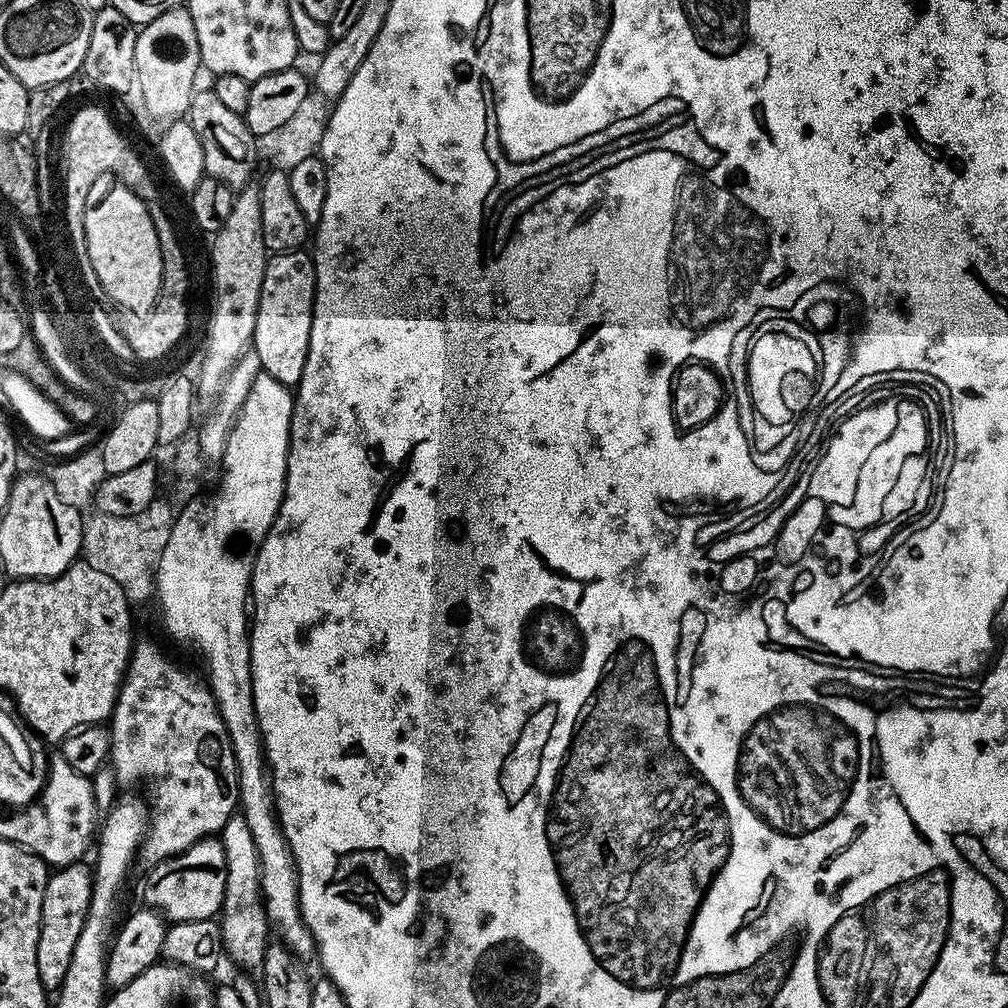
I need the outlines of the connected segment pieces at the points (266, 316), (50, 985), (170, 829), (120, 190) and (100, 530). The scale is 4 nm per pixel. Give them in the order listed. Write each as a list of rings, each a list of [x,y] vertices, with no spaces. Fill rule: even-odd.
[[[307,251],[277,252],[264,261],[251,347],[258,352],[263,372],[278,382],[295,386],[302,378],[310,346],[312,307],[316,301],[316,262]]]
[[[84,862],[57,867],[49,875],[46,890],[42,894],[40,933],[38,934],[38,950],[36,951],[38,978],[46,990],[59,989],[60,983],[64,980],[64,972],[74,954],[78,934],[82,934],[82,926],[88,917],[91,897],[92,872],[89,865],[87,868]]]
[[[148,640],[135,641],[124,683],[110,717],[112,755],[110,767],[116,774],[116,783],[121,789],[136,784],[139,780],[152,780],[148,788],[148,826],[140,841],[139,863],[145,866],[160,864],[194,846],[199,840],[215,837],[237,811],[240,795],[236,781],[234,750],[228,737],[228,728],[220,716],[220,708],[212,697],[207,683],[195,680],[183,672],[172,660],[160,653],[156,644]]]
[[[104,172],[88,187],[86,202],[84,203],[84,233],[86,234],[86,250],[90,254],[91,273],[96,284],[103,289],[103,295],[109,301],[121,304],[132,312],[147,314],[156,305],[160,297],[160,283],[162,282],[162,258],[160,257],[160,243],[154,222],[148,213],[145,200],[138,198],[134,190],[125,186],[119,175]]]
[[[186,438],[175,445],[173,452],[175,506],[170,502],[157,500],[146,511],[140,511],[134,516],[110,515],[98,511],[84,516],[83,540],[80,543],[83,563],[113,578],[118,586],[122,586],[129,603],[136,606],[148,598],[150,600],[155,593],[157,566],[177,518],[177,505],[188,504],[193,497],[199,495],[201,489],[199,478],[206,466],[200,455],[200,444],[194,438]]]

